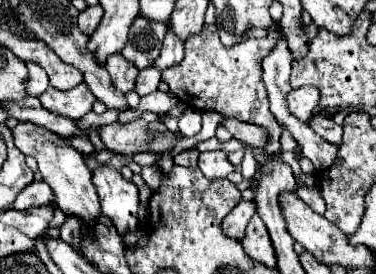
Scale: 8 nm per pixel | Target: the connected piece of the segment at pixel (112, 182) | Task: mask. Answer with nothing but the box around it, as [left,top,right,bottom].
[92,166,138,234]

